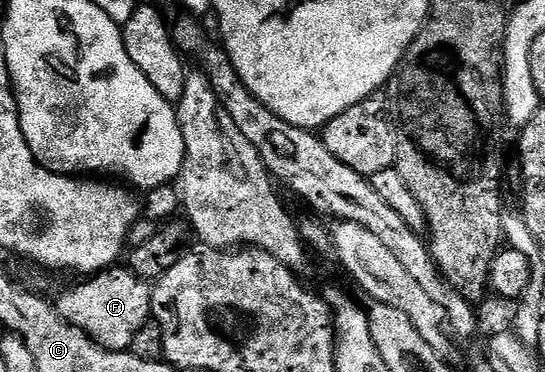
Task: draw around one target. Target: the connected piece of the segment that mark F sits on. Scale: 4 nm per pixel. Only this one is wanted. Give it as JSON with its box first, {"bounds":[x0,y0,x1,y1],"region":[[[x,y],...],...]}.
{"bounds":[55,268,152,351],"region":[[[109,268],[93,274],[87,280],[80,280],[77,286],[72,286],[60,299],[55,299],[56,311],[68,320],[71,326],[93,338],[102,348],[107,350],[131,351],[134,336],[142,332],[142,328],[152,318],[152,286],[146,279],[139,278],[129,268]]]}

